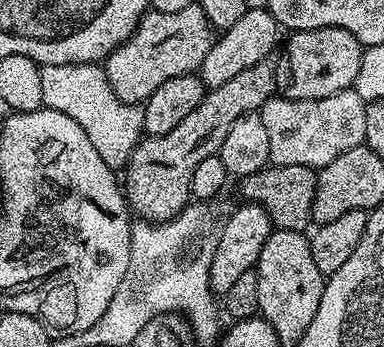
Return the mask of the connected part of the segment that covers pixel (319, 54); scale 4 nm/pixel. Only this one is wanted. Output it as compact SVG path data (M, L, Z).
M315 28L314 30L299 30L288 35L289 43L285 46L285 66L289 69L288 97L303 100L319 100L327 96L335 96L335 92L348 90L352 87L355 76L361 74L362 45L351 32L343 28Z

